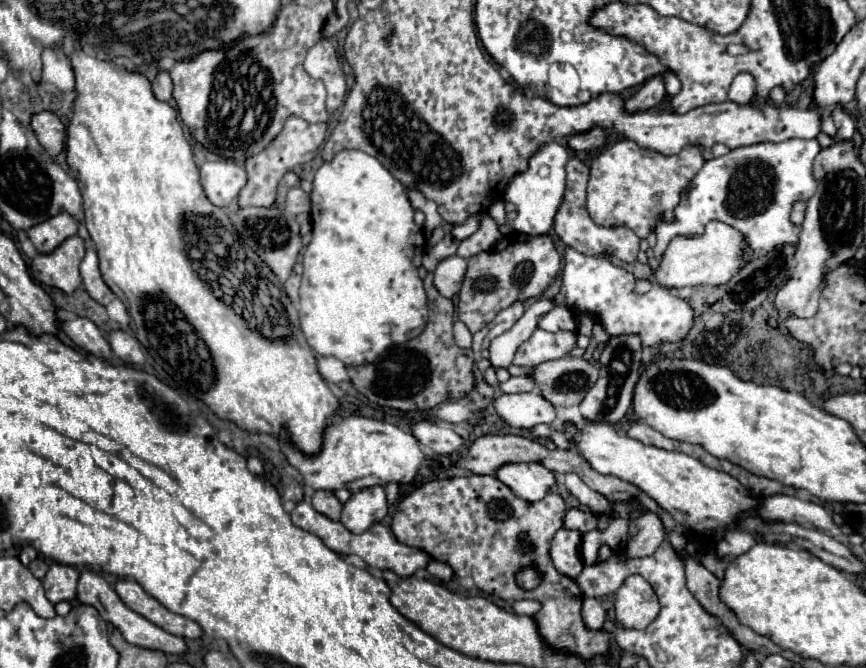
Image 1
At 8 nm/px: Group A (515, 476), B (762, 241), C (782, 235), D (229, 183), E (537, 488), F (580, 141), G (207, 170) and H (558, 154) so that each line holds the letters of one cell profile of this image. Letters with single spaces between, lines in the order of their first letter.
A E
B C
D G
F
H

